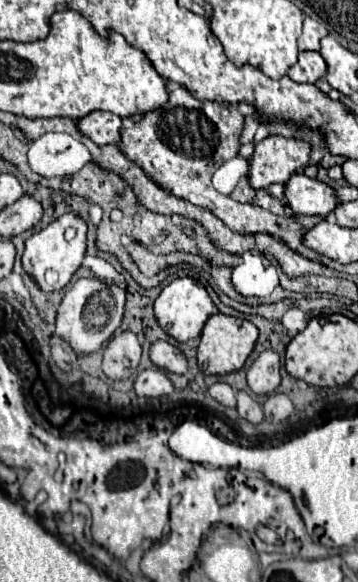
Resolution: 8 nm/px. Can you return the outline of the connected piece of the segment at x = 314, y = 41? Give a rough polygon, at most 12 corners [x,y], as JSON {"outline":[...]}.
{"outline":[[305,18],[299,50],[319,50],[323,28]]}

